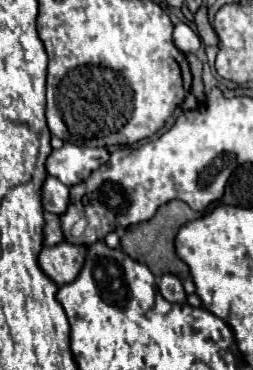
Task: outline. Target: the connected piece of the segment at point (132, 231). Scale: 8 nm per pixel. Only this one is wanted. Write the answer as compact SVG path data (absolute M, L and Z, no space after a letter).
M170 200L168 204L164 204L162 208L158 208L158 212L156 212L150 220L126 228L124 236L120 238L120 246L122 246L122 250L124 250L130 258L134 258L134 260L138 260L138 262L142 262L142 264L146 264L154 276L160 278L162 274L174 274L174 276L178 276L180 280L188 280L188 278L190 278L190 272L188 272L186 264L184 264L184 262L176 256L176 252L174 252L174 236L176 236L176 232L178 232L176 228L180 228L182 224L186 224L186 222L190 222L190 220L196 220L198 216L200 216L200 214L198 214L196 210L192 210L190 206L182 204L180 200Z

